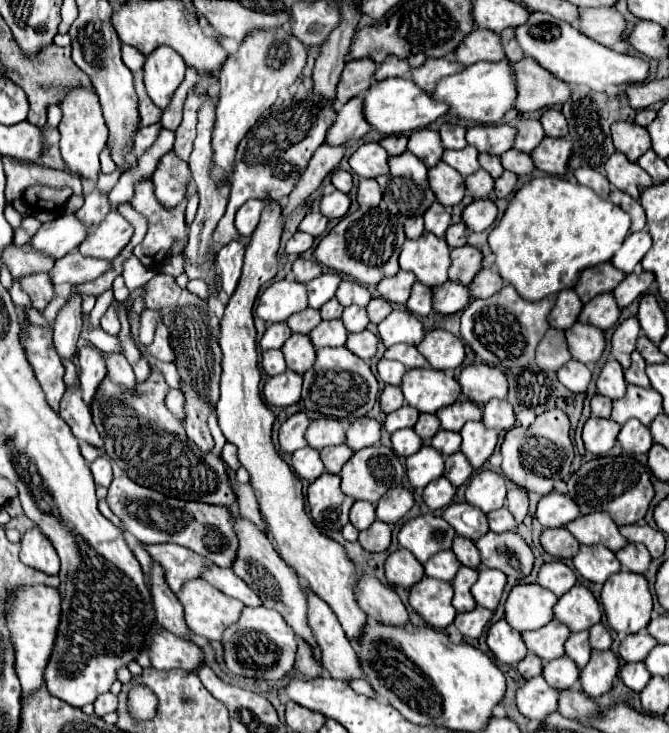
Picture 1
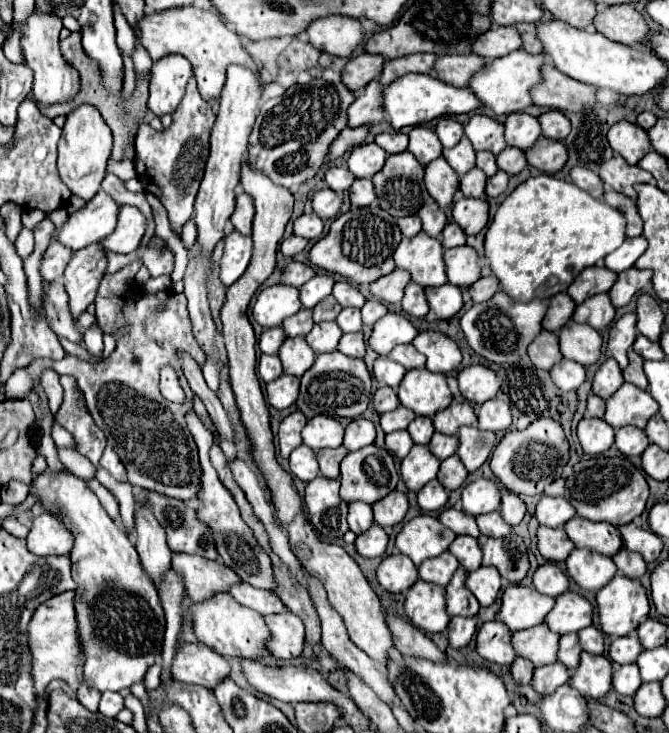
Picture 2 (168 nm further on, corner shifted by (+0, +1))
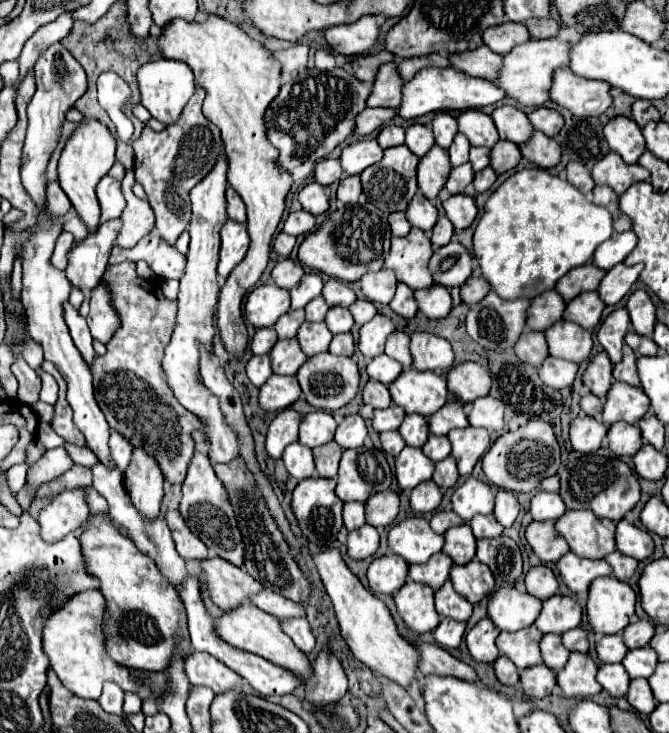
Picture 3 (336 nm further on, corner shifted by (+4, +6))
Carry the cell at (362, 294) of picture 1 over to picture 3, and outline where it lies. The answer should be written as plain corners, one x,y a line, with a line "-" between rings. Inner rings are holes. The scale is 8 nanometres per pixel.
327,280
325,286
323,286
323,298
329,306
351,306
357,296
355,292
349,288
349,284
341,282
341,280

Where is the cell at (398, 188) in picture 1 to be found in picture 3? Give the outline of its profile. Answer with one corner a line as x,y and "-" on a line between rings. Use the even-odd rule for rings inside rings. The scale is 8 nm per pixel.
395,146
385,150
383,160
377,162
375,166
369,166
361,174
361,182
363,182
363,188
367,190
369,202
385,212
407,210
409,200
417,194
417,164
419,164
419,158
407,146

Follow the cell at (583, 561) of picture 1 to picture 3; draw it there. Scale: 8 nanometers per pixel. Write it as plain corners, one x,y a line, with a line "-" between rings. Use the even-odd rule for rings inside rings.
567,552
565,556
559,558
557,562
559,574
563,582
569,586
573,592
587,592
589,584
599,578
599,576
609,576
613,570
609,570
609,564
605,560
589,560
589,558
579,558
573,552

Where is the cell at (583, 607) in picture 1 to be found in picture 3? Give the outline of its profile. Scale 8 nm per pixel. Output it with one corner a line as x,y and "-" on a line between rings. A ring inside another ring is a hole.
555,594
549,600
543,600
543,610
535,620
535,626
543,634
565,634
581,624
581,616
581,606
573,598

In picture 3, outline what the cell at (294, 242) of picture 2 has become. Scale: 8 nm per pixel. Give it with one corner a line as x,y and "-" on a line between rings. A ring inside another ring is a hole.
281,232
281,234
275,238
275,242
273,242
273,250
275,250
279,256
283,256
283,258
287,258
287,256
291,254
293,246
295,246
295,238
289,236
289,234
285,234
285,232

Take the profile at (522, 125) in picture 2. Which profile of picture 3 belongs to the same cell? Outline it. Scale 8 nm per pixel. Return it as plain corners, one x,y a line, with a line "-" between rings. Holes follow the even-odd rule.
511,104
495,108
491,118
493,118
493,122
497,126
497,132
499,132
499,136
503,140
511,140
515,144
523,144
533,134
533,124
529,122
527,114
521,112
519,108
511,106

